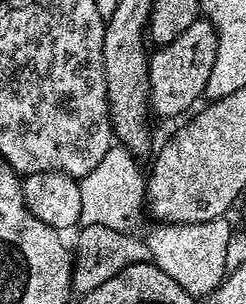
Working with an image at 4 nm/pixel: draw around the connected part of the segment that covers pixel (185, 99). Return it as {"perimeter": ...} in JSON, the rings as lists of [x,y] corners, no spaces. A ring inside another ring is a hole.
{"perimeter":[[[207,18],[186,26],[174,42],[157,47],[148,57],[148,102],[151,111],[160,116],[183,117],[189,111],[187,108],[207,93],[217,50],[216,27]]]}

